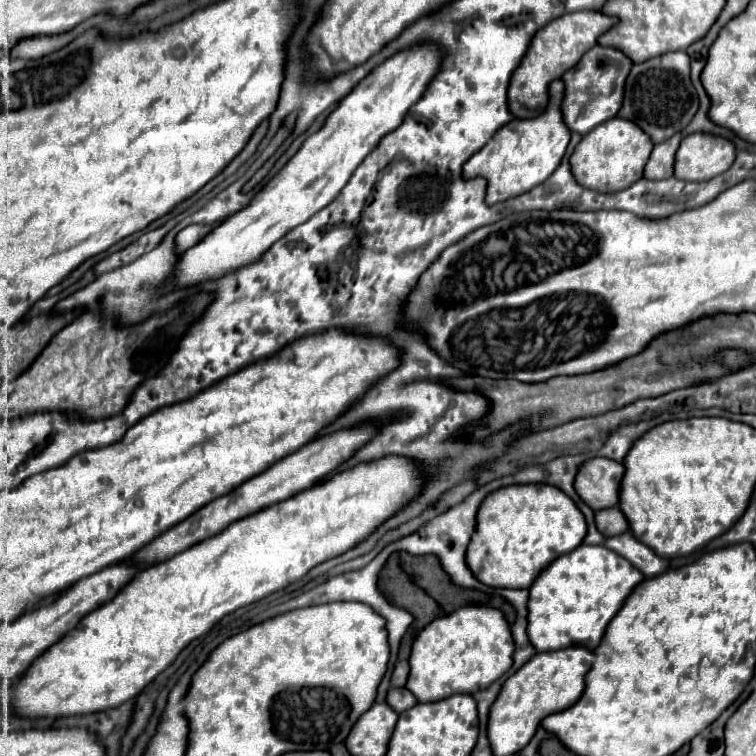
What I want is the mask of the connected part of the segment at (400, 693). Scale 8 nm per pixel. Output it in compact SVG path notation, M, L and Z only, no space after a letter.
M391 688L387 692L387 704L395 712L405 712L407 708L413 708L417 704L417 698L407 688Z

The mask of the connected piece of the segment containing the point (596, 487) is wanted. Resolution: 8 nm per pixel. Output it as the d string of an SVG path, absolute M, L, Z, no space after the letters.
M591 458L587 460L575 478L575 490L585 504L593 510L613 508L619 504L621 480L625 474L625 466L607 458Z

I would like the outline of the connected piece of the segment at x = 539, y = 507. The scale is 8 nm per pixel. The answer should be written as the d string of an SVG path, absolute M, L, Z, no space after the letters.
M521 484L491 492L477 512L477 532L467 548L467 566L487 586L531 588L537 576L559 556L573 552L587 534L577 504L549 484Z

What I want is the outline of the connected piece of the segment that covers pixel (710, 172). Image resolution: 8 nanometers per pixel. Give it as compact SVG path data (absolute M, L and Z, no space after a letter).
M697 132L681 140L675 160L679 180L703 182L725 172L735 160L735 144L727 138Z

